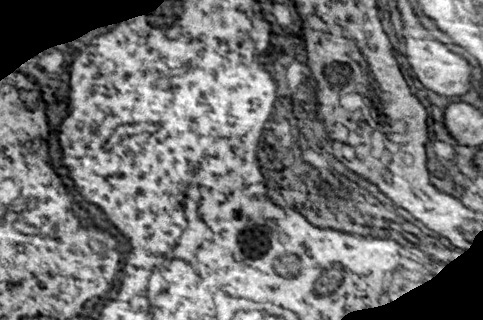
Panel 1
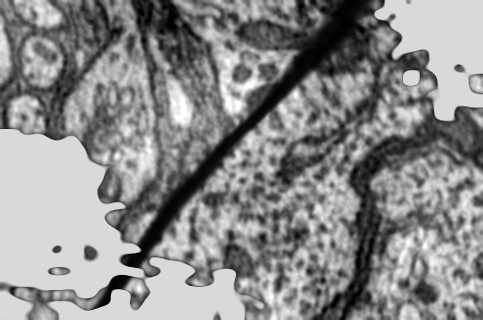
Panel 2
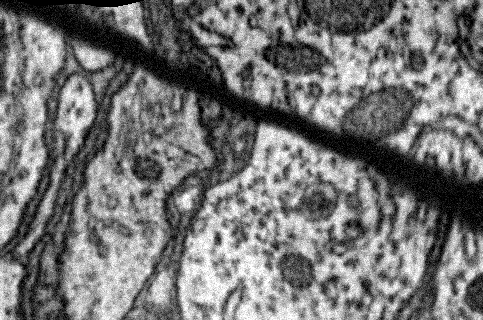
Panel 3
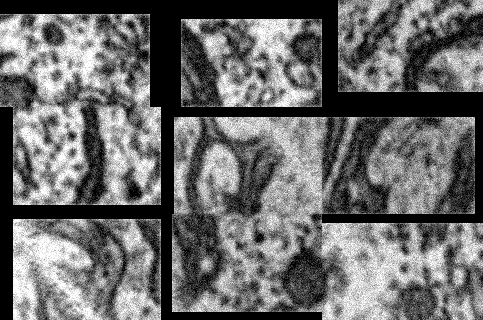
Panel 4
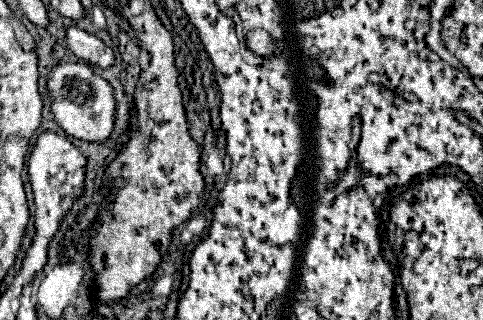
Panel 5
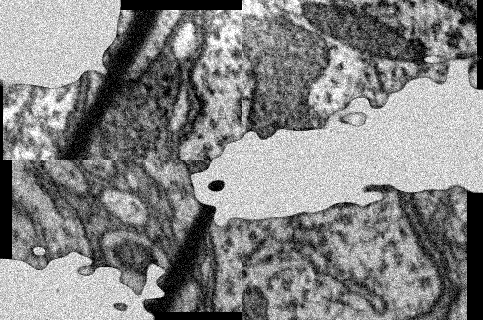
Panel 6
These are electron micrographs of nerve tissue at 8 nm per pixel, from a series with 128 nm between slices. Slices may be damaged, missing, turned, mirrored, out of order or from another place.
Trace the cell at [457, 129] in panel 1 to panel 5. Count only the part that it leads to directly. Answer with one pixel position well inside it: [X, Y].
[84, 105]

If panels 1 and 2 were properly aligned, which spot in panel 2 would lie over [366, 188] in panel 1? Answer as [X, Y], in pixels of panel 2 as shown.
[146, 71]

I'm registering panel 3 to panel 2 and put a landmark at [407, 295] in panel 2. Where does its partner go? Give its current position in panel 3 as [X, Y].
[458, 299]

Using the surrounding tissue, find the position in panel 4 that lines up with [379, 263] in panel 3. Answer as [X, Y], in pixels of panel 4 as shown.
[22, 163]

